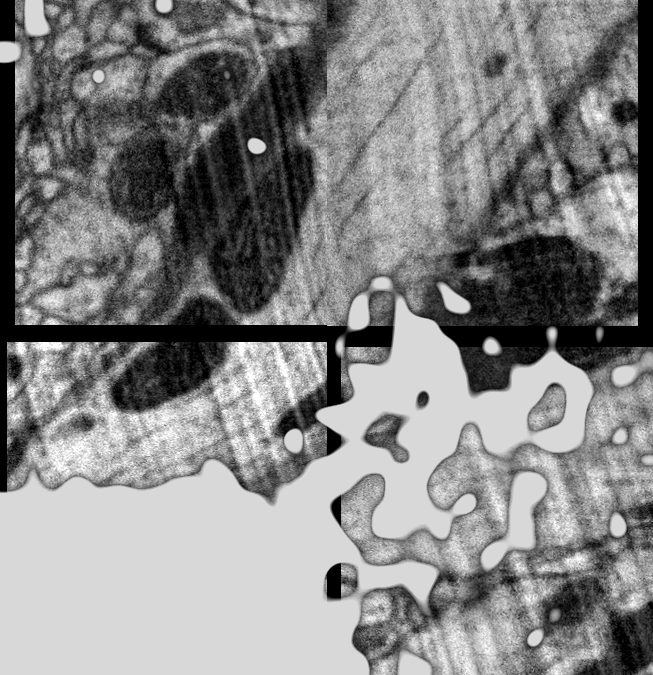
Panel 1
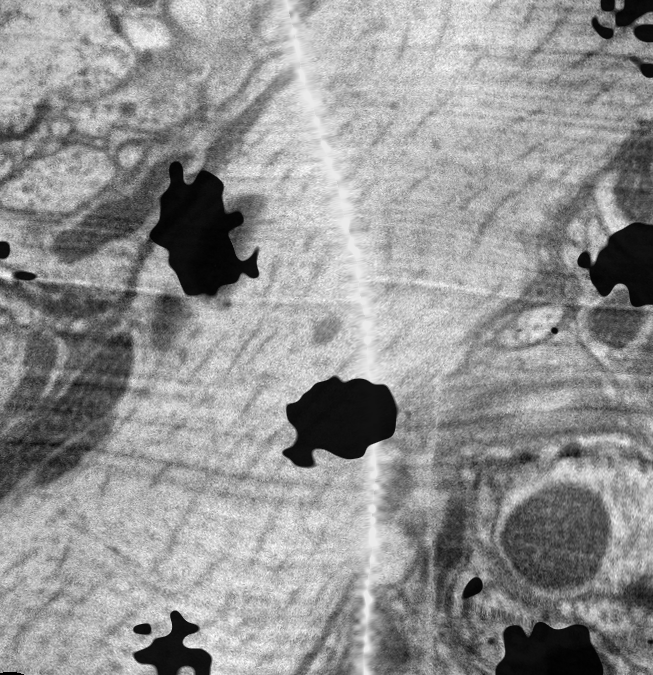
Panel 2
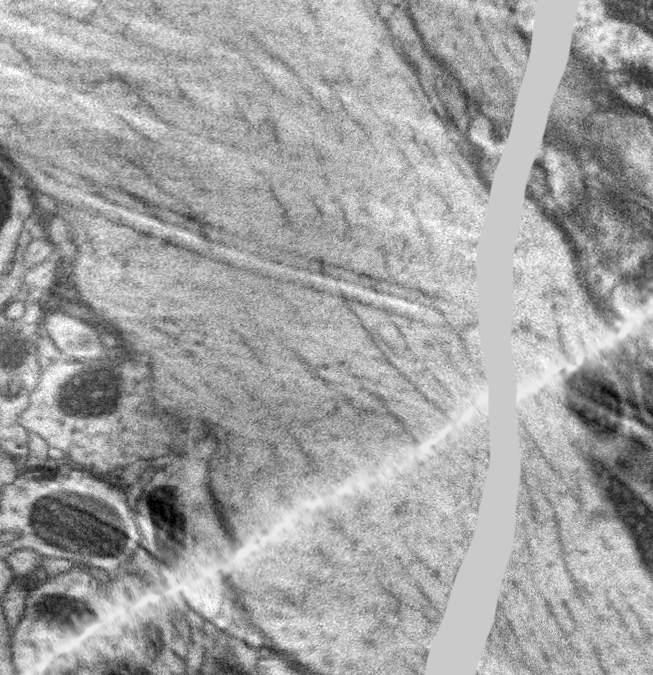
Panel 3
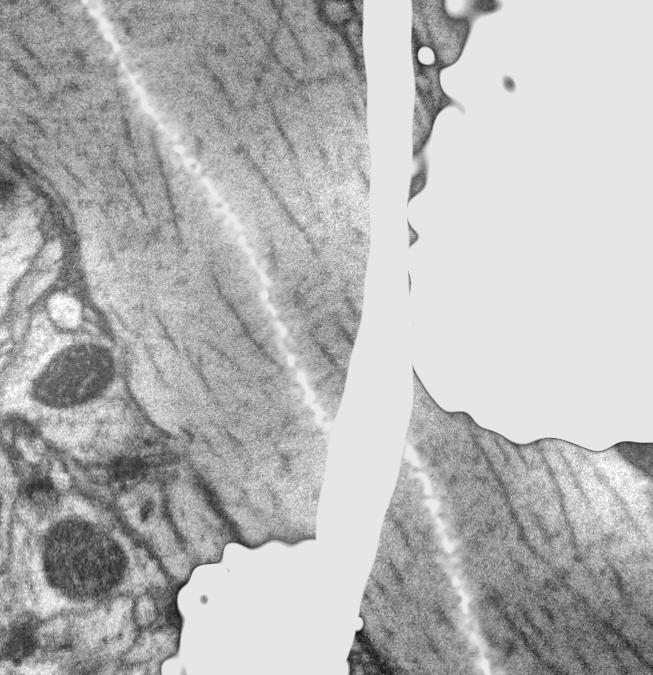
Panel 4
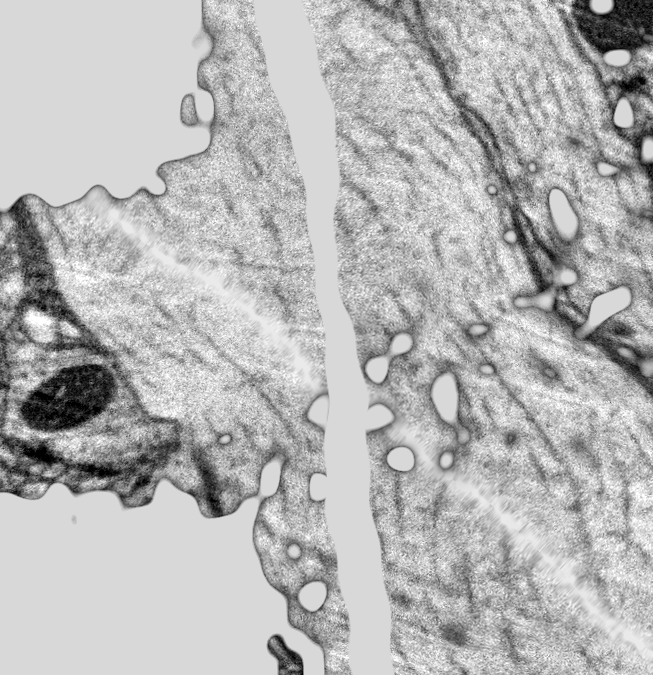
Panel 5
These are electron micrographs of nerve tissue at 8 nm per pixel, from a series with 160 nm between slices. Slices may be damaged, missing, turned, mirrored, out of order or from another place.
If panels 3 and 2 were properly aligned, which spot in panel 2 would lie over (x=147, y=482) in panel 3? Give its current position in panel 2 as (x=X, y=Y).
(x=478, y=474)

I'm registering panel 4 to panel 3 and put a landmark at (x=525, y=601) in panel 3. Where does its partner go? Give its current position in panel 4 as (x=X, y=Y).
(x=554, y=603)

